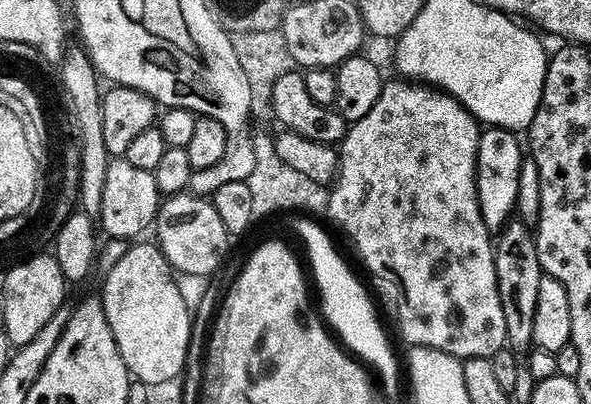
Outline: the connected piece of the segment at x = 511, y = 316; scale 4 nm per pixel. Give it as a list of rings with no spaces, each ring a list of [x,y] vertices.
[[[511,220],[510,224],[497,234],[493,269],[496,271],[496,283],[500,287],[500,307],[504,307],[504,323],[508,323],[506,340],[509,348],[518,355],[526,355],[535,348],[533,335],[536,305],[544,274],[535,230],[531,226],[529,229],[524,222],[518,220]]]

